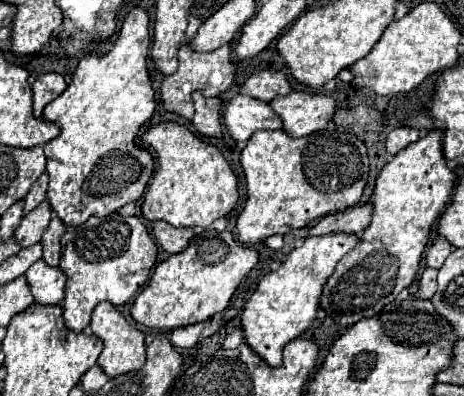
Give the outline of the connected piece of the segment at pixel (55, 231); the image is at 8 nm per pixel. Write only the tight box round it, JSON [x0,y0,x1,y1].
[40,217,66,265]

